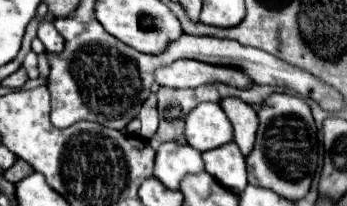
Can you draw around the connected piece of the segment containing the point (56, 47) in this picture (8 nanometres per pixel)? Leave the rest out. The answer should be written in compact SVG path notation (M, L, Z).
M42 22L38 28L38 38L46 46L48 52L60 52L64 48L64 40L60 38L58 30L54 28L52 22Z

